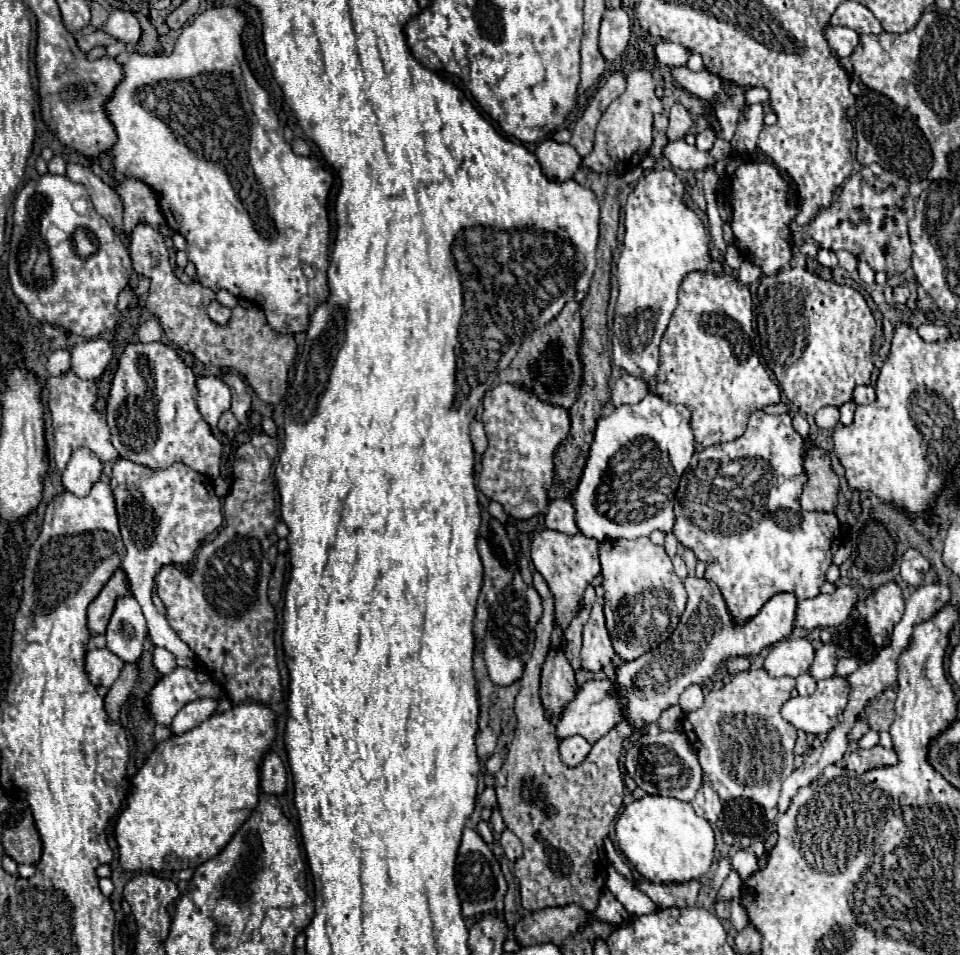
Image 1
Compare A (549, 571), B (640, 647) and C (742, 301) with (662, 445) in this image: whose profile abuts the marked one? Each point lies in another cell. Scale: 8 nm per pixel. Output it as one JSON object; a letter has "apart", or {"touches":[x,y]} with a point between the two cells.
{"A":{"touches":[589,536]},"B":{"touches":[624,538]},"C":{"touches":[685,407]}}

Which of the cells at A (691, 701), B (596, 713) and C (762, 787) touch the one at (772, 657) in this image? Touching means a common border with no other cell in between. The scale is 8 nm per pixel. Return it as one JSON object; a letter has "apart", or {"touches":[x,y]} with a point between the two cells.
{"A":"apart","B":"apart","C":{"touches":[776,677]}}

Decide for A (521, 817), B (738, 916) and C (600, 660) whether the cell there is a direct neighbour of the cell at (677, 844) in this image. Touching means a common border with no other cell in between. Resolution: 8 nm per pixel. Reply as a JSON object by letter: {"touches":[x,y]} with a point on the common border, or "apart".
{"A":{"touches":[617,814]},"B":"apart","C":"apart"}

